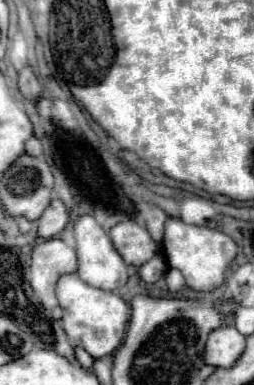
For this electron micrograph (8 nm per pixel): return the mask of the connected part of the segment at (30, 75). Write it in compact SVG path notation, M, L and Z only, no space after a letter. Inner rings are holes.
M24 68L20 72L20 78L18 78L18 86L20 86L20 92L26 100L30 102L36 102L40 100L44 94L42 94L42 86L38 82L38 78L34 76L34 72L30 68Z

